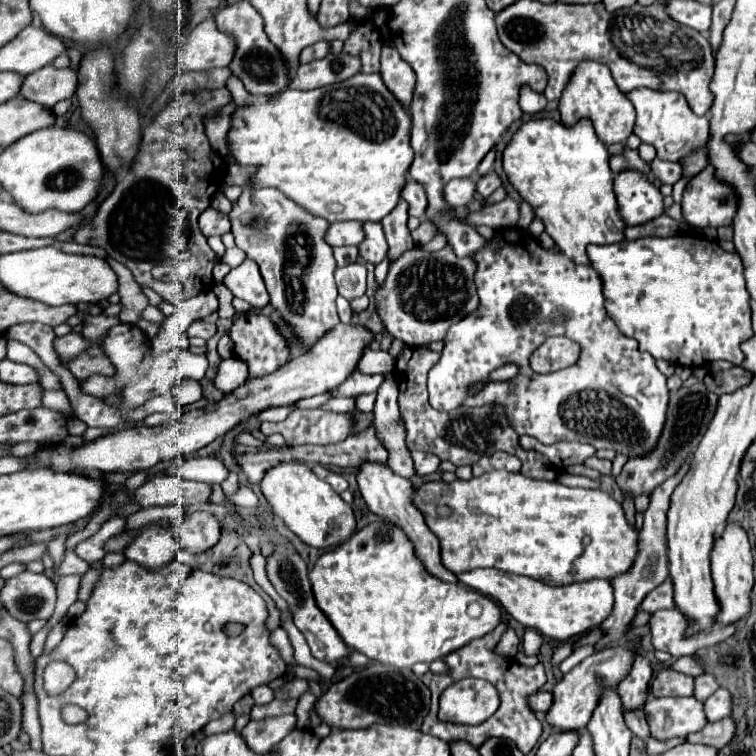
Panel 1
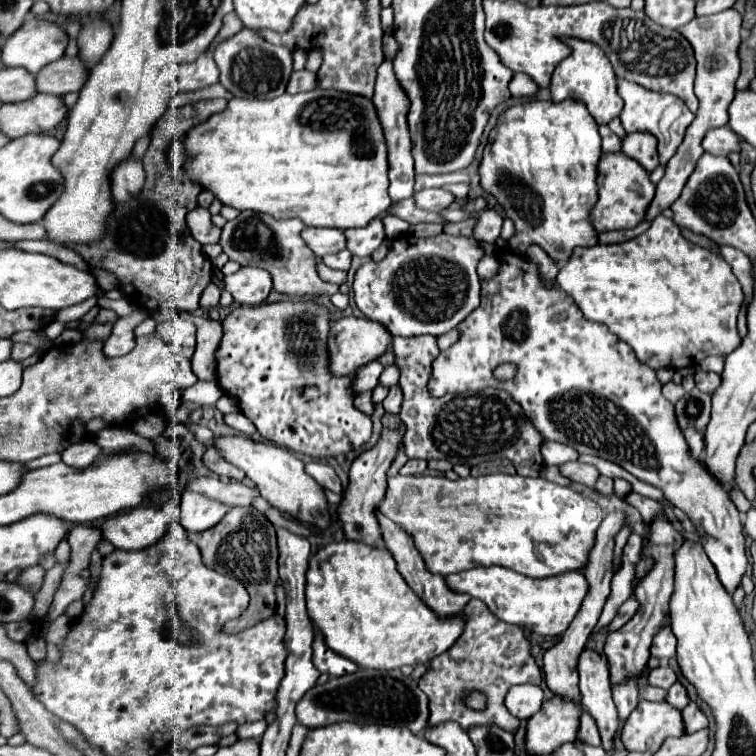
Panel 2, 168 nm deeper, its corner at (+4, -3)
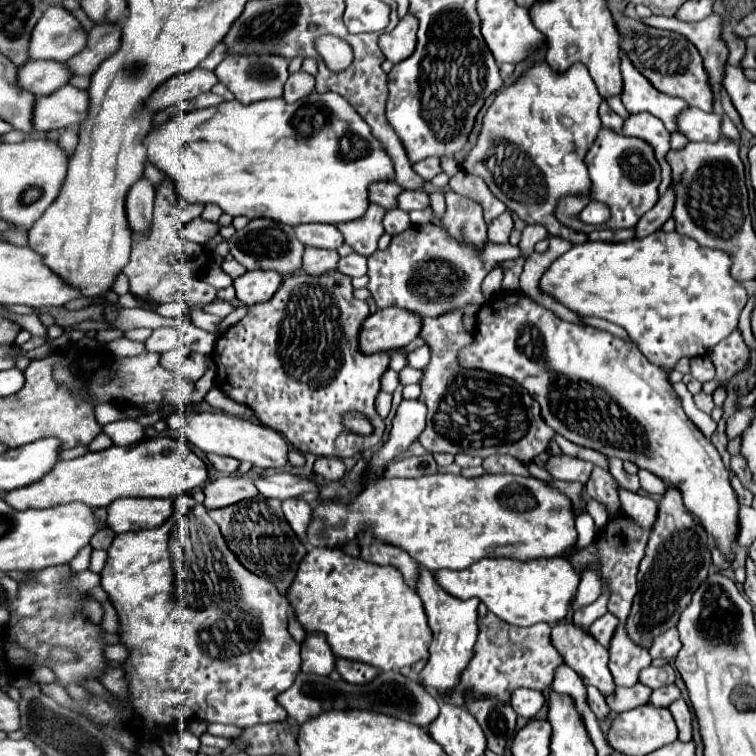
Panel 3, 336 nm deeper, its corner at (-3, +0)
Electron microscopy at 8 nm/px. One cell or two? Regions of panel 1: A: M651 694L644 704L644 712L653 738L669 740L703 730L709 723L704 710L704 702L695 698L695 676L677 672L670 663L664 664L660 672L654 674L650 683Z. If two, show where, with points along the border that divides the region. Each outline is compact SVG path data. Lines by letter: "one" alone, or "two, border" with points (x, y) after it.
A: two, border (650, 695), (672, 696), (694, 695)

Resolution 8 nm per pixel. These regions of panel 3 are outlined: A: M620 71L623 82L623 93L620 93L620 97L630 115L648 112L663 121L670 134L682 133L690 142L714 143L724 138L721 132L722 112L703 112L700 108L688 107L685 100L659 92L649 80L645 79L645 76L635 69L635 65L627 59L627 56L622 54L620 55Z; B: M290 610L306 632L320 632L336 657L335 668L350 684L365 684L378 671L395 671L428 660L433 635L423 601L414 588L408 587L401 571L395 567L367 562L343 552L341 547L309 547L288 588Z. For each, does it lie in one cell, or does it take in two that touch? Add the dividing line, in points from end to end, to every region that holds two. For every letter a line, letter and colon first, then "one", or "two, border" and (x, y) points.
A: two, border (688, 107), (675, 118), (676, 126), (680, 132)
B: two, border (336, 657), (339, 656), (364, 662), (378, 670)

